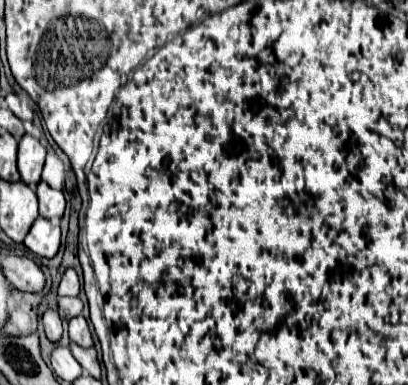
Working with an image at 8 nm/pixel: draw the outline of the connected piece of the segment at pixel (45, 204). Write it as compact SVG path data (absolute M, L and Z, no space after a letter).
M40 181L36 187L36 195L38 195L38 203L40 203L40 215L44 219L50 219L50 221L62 219L64 205L66 205L62 191L56 191L48 183Z

